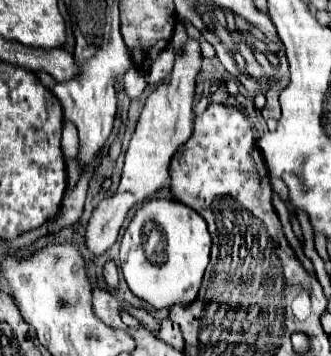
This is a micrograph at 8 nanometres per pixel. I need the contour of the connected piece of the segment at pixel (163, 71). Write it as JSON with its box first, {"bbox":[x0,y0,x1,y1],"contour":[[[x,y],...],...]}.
{"bbox":[147,43,175,85],"contour":[[[169,43],[165,47],[165,53],[161,53],[161,57],[157,57],[157,61],[153,61],[153,65],[149,67],[149,71],[147,71],[147,83],[155,85],[155,83],[163,81],[171,73],[173,61],[175,61],[175,49]]]}

